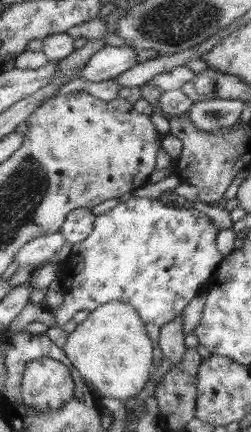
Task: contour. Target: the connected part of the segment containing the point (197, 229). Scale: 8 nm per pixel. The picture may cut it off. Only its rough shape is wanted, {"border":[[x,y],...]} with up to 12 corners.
{"border":[[158,198],[95,217],[62,263],[63,328],[133,305],[161,327],[223,255],[203,212]]}

